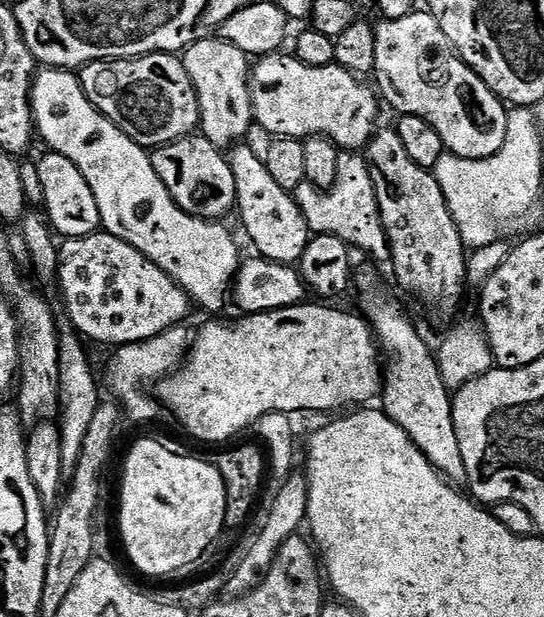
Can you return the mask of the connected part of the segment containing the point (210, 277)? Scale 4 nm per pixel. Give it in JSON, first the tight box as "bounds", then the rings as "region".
{"bounds":[31,68,241,312],"region":[[[47,68],[36,75],[31,85],[31,112],[35,116],[35,127],[38,139],[43,139],[52,152],[59,152],[81,174],[85,174],[85,182],[89,182],[89,190],[93,190],[93,198],[97,198],[97,210],[101,210],[102,231],[113,234],[129,246],[141,250],[145,258],[149,258],[169,278],[179,283],[179,287],[207,312],[219,312],[229,304],[229,293],[235,283],[235,273],[241,263],[239,248],[226,228],[226,223],[218,220],[202,220],[191,216],[165,190],[165,182],[157,178],[157,170],[153,170],[148,149],[142,148],[133,138],[126,136],[112,120],[106,120],[96,110],[79,85],[79,77],[74,71]]]}

